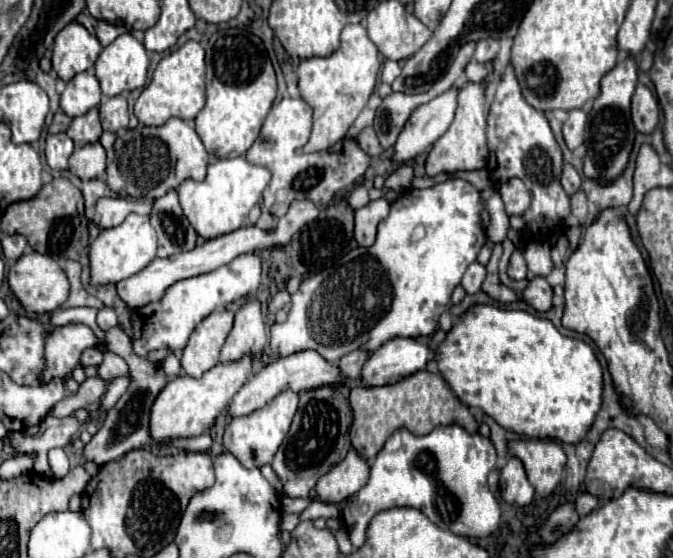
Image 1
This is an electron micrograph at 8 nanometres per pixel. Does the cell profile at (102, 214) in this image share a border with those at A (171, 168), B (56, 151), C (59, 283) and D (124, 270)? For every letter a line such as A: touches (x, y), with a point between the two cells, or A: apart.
A: touches (125, 196)
B: apart
C: apart
D: touches (120, 223)

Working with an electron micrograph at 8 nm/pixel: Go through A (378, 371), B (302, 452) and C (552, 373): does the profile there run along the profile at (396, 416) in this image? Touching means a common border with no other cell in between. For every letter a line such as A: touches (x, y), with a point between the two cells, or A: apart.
A: touches (392, 383)
B: touches (352, 420)
C: touches (452, 391)

